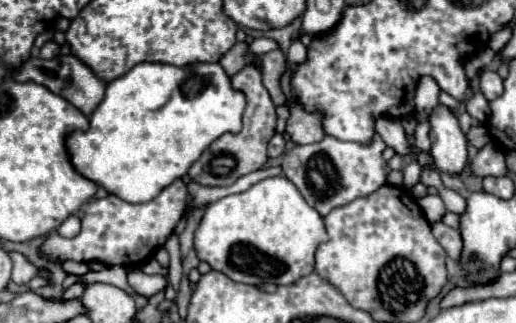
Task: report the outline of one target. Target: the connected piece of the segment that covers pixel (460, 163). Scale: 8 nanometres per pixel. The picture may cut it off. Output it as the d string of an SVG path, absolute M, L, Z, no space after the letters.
M437 105L431 115L431 155L441 173L461 175L467 169L469 153L467 139L459 129L457 115L453 115L447 107Z

